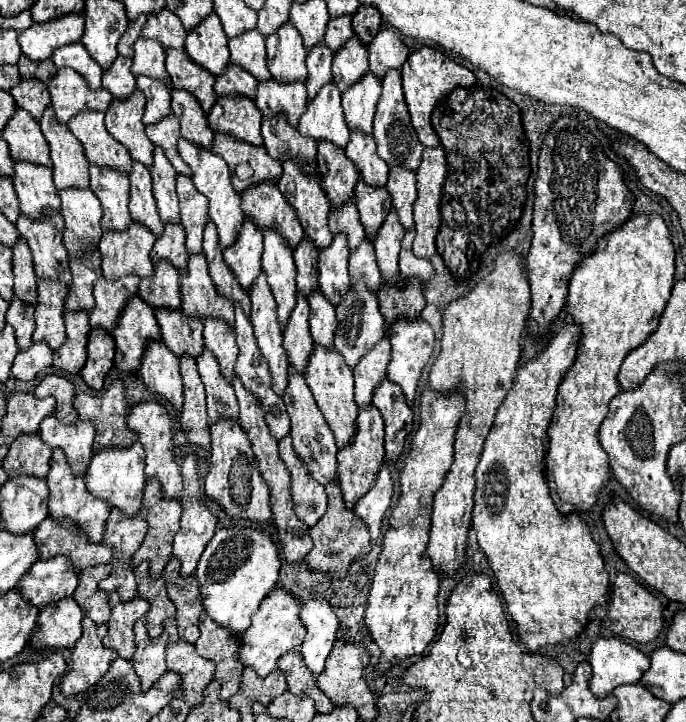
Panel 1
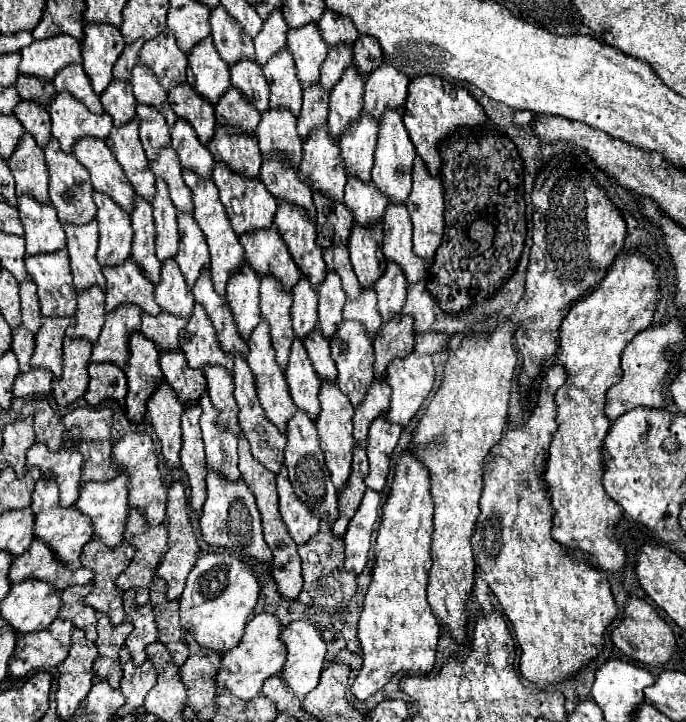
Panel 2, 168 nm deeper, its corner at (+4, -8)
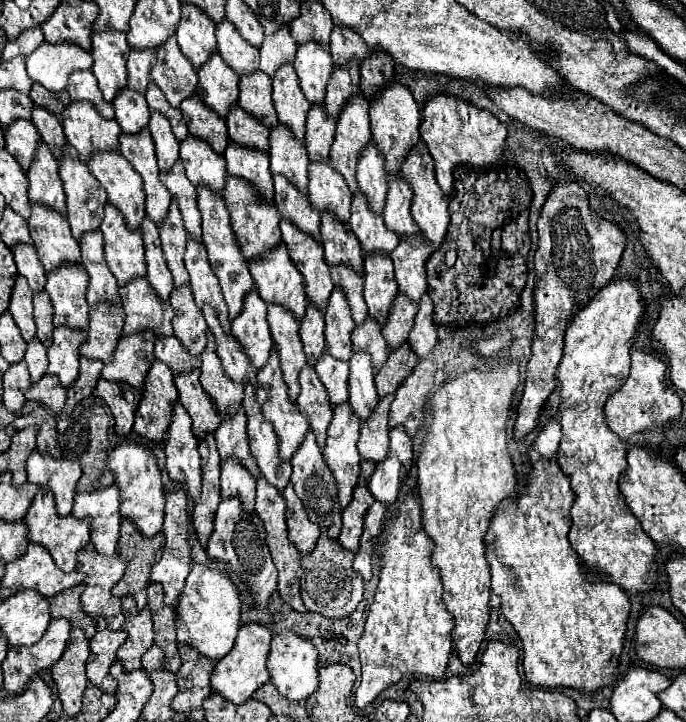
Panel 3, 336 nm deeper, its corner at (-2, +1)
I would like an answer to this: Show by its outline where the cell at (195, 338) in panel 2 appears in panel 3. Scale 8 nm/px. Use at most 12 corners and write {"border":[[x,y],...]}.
{"border":[[208,333],[200,383],[218,413],[240,407],[244,387],[224,377]]}

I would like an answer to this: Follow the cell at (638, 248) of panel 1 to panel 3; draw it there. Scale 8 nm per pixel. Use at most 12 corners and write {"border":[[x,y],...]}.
{"border":[[614,279],[574,315],[558,365],[570,545],[626,593],[658,583],[624,503],[604,403],[644,311]]}

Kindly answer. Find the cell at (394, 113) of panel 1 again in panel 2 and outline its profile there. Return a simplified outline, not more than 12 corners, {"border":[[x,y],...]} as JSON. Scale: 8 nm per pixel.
{"border":[[402,114],[378,122],[372,182],[404,202],[416,150]]}

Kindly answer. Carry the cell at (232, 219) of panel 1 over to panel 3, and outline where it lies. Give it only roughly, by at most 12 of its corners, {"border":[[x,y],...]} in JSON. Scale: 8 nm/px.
{"border":[[198,187],[202,243],[232,321],[254,287],[222,195]]}

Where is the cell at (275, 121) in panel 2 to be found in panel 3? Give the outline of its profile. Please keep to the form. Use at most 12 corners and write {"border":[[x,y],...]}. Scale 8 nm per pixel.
{"border":[[288,127],[270,131],[270,171],[308,195],[308,153]]}

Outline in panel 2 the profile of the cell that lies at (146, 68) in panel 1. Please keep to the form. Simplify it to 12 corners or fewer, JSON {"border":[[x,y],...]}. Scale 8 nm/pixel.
{"border":[[136,64],[130,76],[140,104],[158,108],[168,126],[176,114],[156,76]]}

